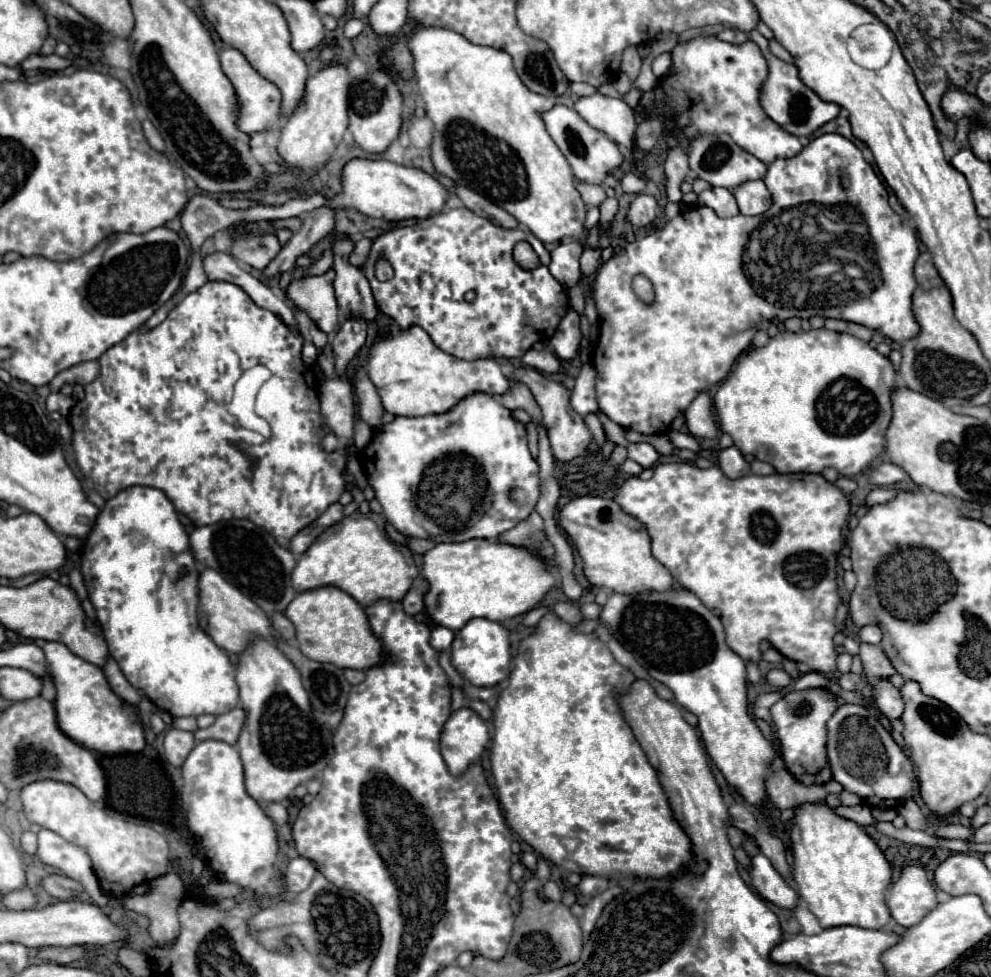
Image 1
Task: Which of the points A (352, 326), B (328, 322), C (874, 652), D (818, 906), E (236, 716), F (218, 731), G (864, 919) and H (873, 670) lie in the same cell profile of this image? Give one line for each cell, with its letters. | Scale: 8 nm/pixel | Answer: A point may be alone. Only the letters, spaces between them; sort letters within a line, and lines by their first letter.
A
B
C H
D G
E F

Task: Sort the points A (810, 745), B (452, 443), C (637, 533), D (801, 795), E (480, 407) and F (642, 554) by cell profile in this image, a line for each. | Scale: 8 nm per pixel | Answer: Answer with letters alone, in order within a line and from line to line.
A
B E
C F
D

